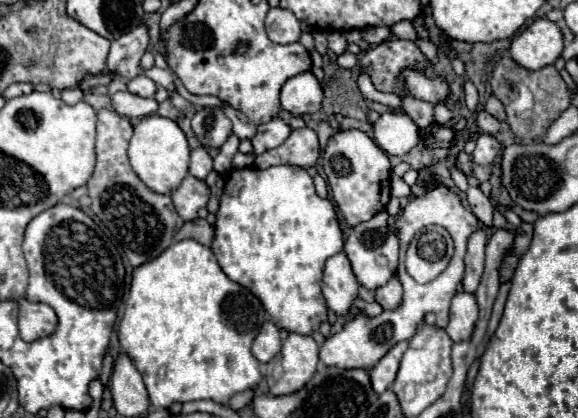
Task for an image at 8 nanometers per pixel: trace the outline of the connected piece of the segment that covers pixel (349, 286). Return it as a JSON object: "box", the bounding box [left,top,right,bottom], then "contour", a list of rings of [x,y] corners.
{"box":[322,252,358,316],"contour":[[[338,252],[326,260],[324,278],[322,278],[322,294],[330,310],[338,316],[348,314],[352,300],[358,296],[358,280],[352,274],[350,260],[344,252]]]}

